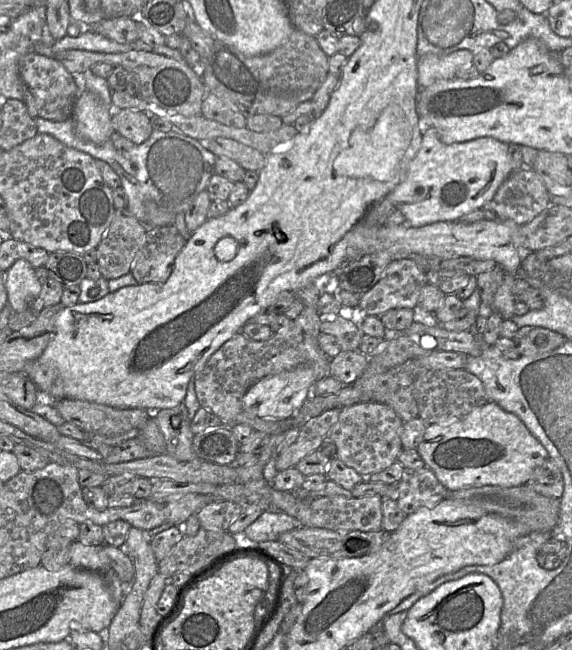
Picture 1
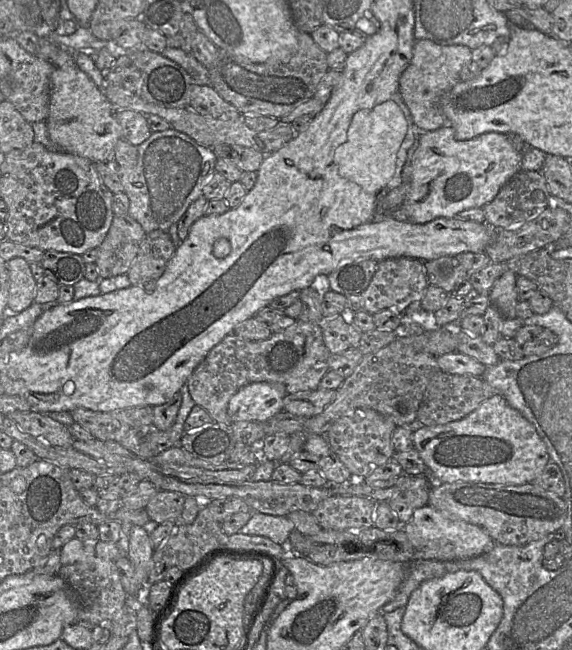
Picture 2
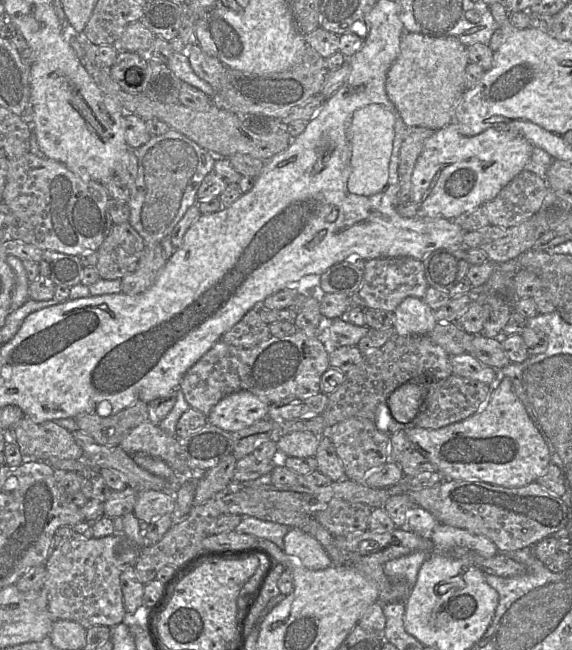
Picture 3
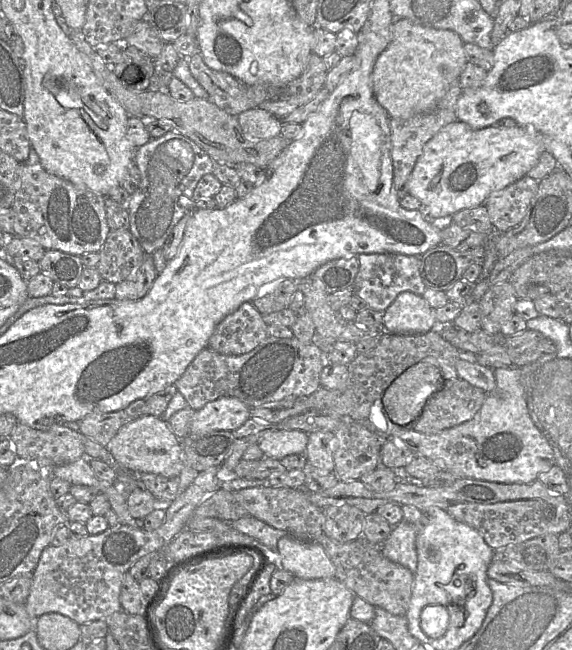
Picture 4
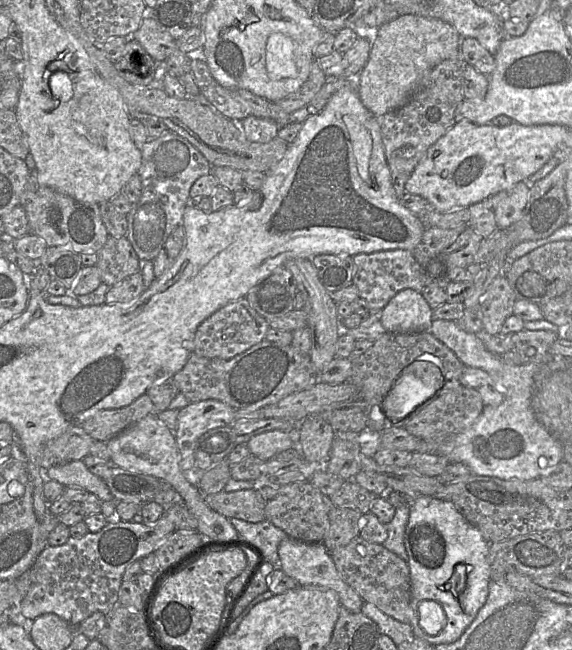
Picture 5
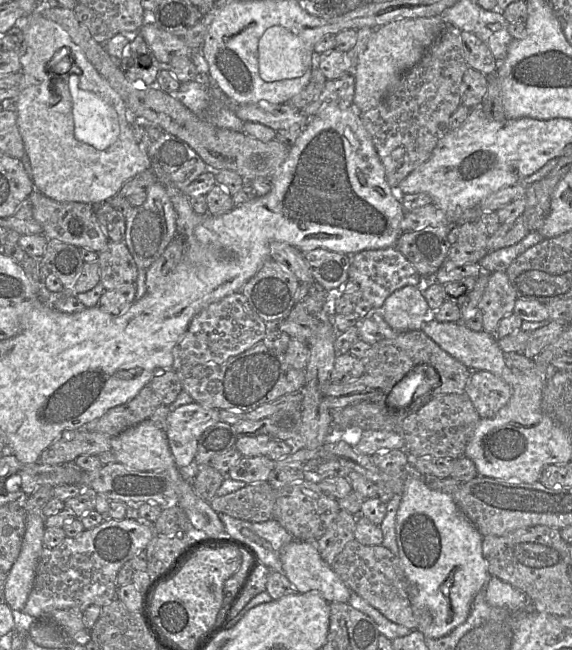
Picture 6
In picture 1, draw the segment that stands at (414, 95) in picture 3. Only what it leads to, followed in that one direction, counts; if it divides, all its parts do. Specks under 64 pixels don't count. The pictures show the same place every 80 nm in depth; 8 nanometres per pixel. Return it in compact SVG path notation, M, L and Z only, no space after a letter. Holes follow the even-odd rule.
M459 49L447 55L425 54L418 56L418 88L425 88L440 79L455 78L456 72L464 63L473 62L473 53Z

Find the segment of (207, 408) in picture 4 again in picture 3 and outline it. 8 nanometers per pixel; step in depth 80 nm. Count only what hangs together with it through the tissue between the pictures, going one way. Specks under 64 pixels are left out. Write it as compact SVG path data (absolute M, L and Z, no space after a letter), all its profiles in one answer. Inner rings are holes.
M239 391L220 400L207 416L207 423L234 433L265 419L269 406L251 392Z

